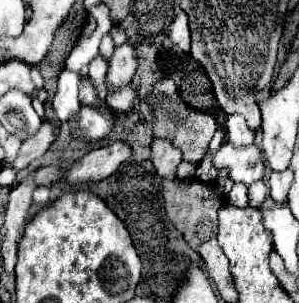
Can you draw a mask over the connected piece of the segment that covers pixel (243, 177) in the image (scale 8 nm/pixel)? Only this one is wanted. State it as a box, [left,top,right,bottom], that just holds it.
[212,143,264,185]

